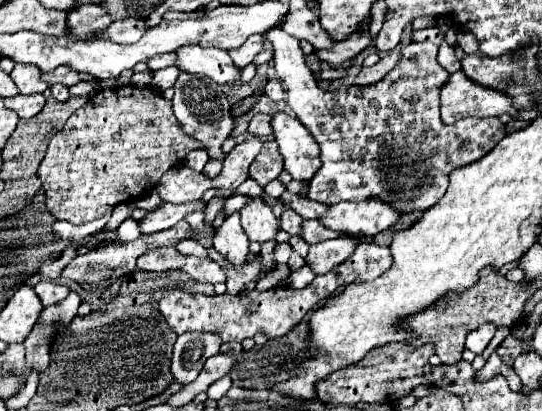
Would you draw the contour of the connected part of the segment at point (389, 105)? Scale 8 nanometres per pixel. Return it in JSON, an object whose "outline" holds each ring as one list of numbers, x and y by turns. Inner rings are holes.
{"outline":[[269,29,265,33,265,39,269,39,273,45,273,65,277,69,277,77,287,87,289,107,307,127,321,149,323,167,311,179,307,193,307,197,313,201,333,205,339,201,367,201,369,197,377,197,379,201,393,205,393,209,397,209,399,213,425,211,437,205,437,201,445,195,449,173,453,169,479,161,505,137,505,125,497,117,461,119,453,125,445,125,441,121,439,91,449,79,449,73,437,63,435,43,425,41,403,47,399,63,375,85,339,87,337,91,329,93,319,89,319,85,315,83,315,75,305,63,305,55,299,47,297,37,291,37,281,29]]}

